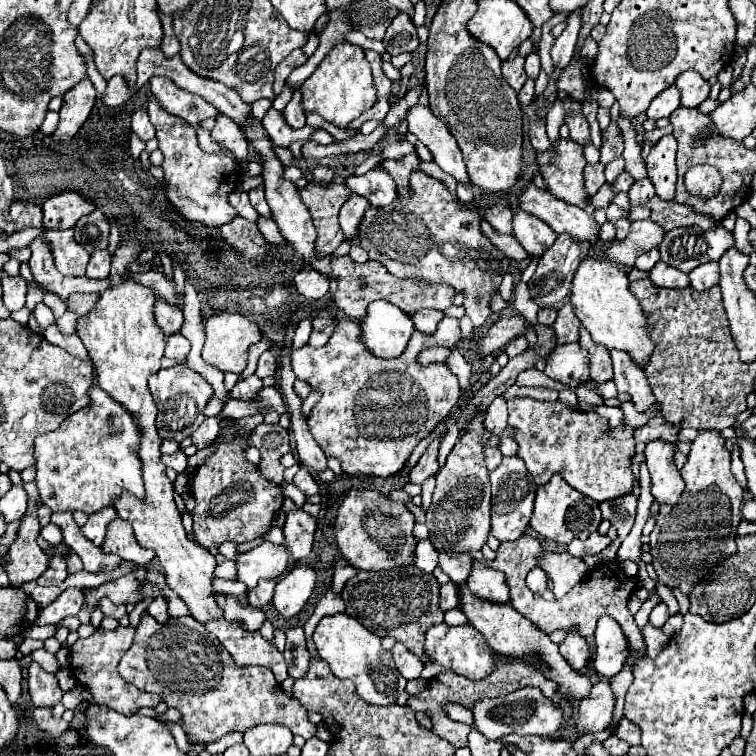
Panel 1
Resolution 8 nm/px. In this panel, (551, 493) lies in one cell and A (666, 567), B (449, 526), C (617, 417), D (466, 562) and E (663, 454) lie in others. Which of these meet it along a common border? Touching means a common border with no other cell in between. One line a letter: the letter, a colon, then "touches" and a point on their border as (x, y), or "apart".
A: apart
B: apart
C: apart
D: apart
E: apart

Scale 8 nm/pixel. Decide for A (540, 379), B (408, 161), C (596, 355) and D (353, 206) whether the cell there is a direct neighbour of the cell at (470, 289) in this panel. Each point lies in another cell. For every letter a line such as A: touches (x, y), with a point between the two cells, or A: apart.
A: apart
B: touches (408, 183)
C: apart
D: touches (359, 222)

